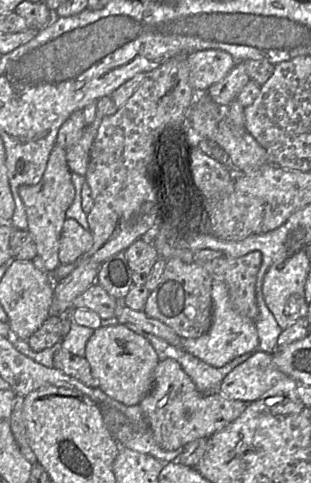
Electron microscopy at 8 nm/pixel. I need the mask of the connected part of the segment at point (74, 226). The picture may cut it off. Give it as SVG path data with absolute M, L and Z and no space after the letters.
M66 219L61 231L59 243L60 264L70 264L78 260L93 243L93 236L75 219Z

